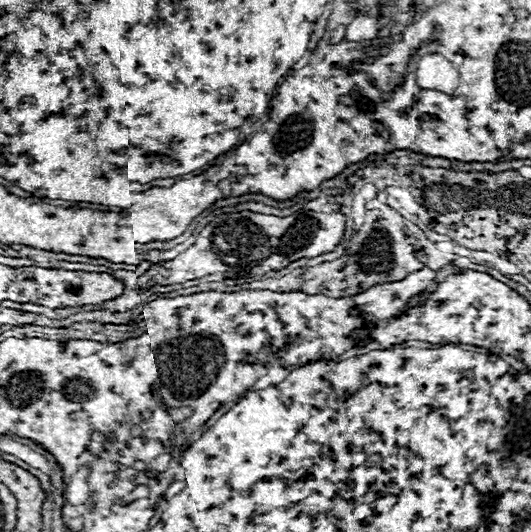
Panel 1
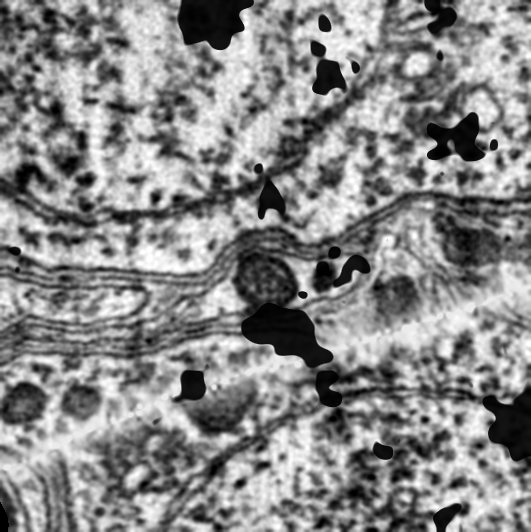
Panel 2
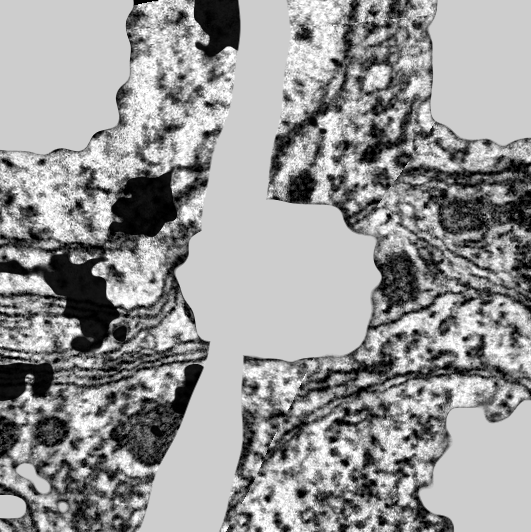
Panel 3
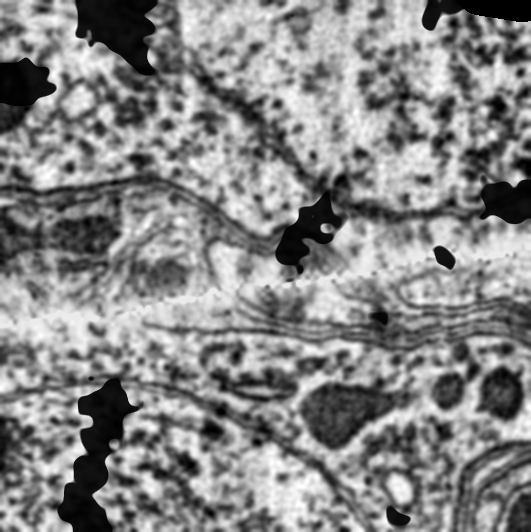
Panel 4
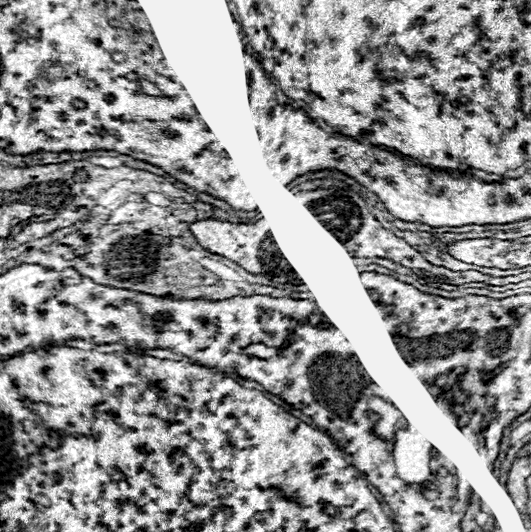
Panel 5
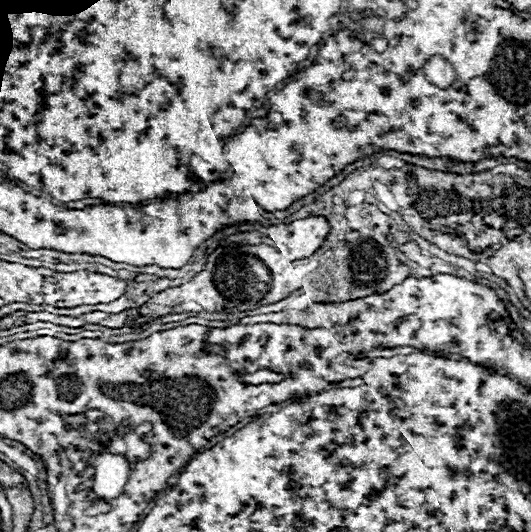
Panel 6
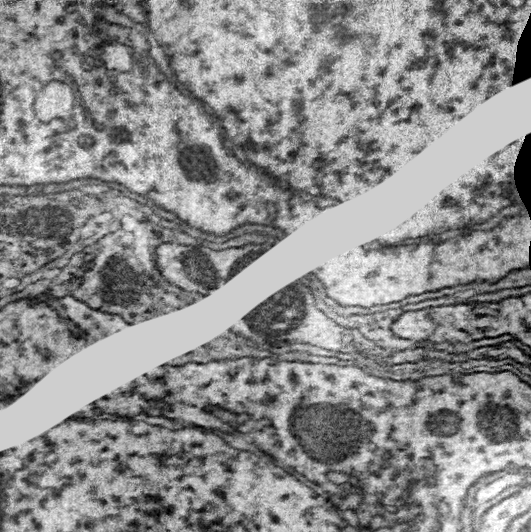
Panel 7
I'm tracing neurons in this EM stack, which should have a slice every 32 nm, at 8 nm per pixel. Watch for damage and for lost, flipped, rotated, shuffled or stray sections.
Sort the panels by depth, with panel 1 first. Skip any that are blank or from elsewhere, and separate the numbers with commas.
1, 7, 3, 2, 4, 6, 5

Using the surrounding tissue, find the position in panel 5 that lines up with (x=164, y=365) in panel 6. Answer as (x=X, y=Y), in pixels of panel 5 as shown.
(x=394, y=318)

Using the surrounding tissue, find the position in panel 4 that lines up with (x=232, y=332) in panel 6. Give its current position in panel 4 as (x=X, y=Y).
(x=298, y=345)

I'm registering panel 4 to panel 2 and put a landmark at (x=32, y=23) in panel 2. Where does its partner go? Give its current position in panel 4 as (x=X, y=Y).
(x=525, y=26)

